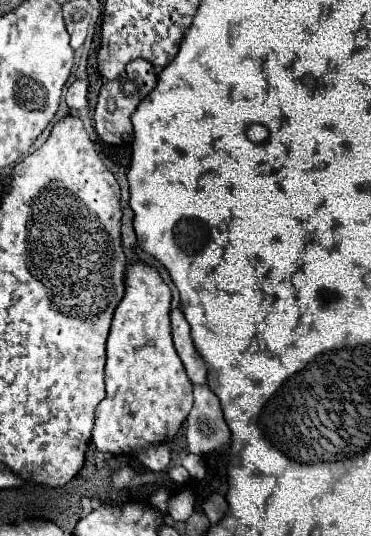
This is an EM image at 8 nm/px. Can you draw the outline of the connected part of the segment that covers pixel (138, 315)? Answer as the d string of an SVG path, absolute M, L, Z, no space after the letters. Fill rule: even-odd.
M141 262L127 266L125 276L125 296L113 314L107 338L107 396L95 410L93 428L95 448L113 456L133 456L141 448L171 442L193 408L193 384L171 340L169 286Z

